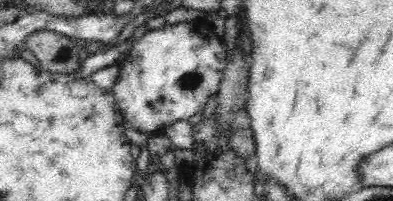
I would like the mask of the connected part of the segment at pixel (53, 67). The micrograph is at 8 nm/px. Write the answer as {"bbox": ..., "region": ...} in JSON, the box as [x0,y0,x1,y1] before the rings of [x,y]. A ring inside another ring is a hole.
{"bbox":[24,30,81,74],"region":[[[38,30],[30,32],[24,44],[45,72],[69,74],[80,69],[78,56],[81,45],[68,36],[50,30]]]}

